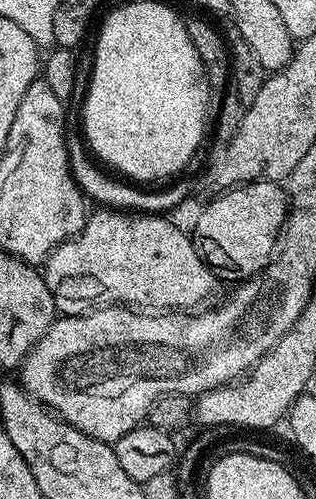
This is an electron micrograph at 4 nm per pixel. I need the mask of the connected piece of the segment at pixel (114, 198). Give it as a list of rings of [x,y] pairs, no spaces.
[[[69,123],[66,127],[66,149],[69,152],[70,172],[73,180],[77,182],[77,186],[83,192],[83,195],[89,201],[96,201],[101,207],[112,208],[115,211],[136,211],[145,212],[147,214],[166,214],[168,210],[180,205],[190,194],[190,186],[186,182],[175,181],[173,184],[167,185],[166,190],[156,190],[150,192],[142,190],[140,186],[128,183],[127,181],[111,176],[107,171],[103,170],[91,157],[85,143],[81,127],[77,123]]]

